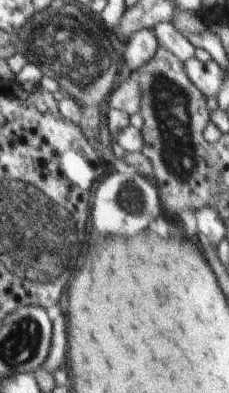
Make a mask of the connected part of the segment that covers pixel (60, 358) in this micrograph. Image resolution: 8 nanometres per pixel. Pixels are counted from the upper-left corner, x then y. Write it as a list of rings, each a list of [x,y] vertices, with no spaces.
[[[58,306],[47,308],[46,313],[52,324],[52,336],[46,361],[42,366],[46,371],[54,374],[62,367],[62,364],[66,364],[66,326]]]

